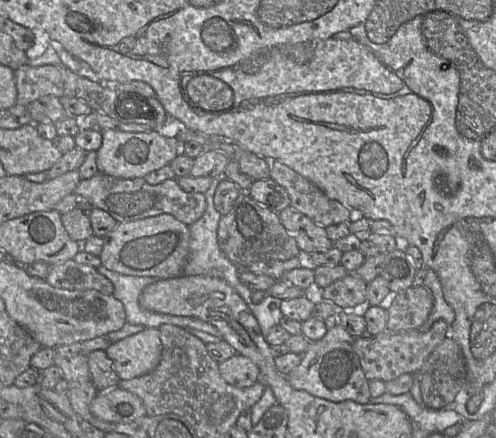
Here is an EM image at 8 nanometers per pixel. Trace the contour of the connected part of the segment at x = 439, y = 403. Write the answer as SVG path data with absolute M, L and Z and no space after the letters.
M450 337L433 350L418 374L423 406L430 410L440 410L453 402L468 384L462 350Z

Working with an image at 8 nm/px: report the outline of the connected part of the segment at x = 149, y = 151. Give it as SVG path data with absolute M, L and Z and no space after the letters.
M106 129L102 131L102 144L96 151L96 165L100 174L123 178L141 179L147 174L170 164L181 154L181 141L156 130L147 132L124 132Z

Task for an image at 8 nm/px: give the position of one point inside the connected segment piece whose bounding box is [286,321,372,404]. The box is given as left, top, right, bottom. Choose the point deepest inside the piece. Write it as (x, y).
(330, 369)

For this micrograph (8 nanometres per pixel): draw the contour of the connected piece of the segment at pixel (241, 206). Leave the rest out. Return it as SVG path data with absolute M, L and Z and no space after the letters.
M242 194L232 209L221 216L217 229L217 239L225 256L240 269L246 269L258 261L287 261L301 255L296 240L285 229L278 213L259 204L248 194Z

